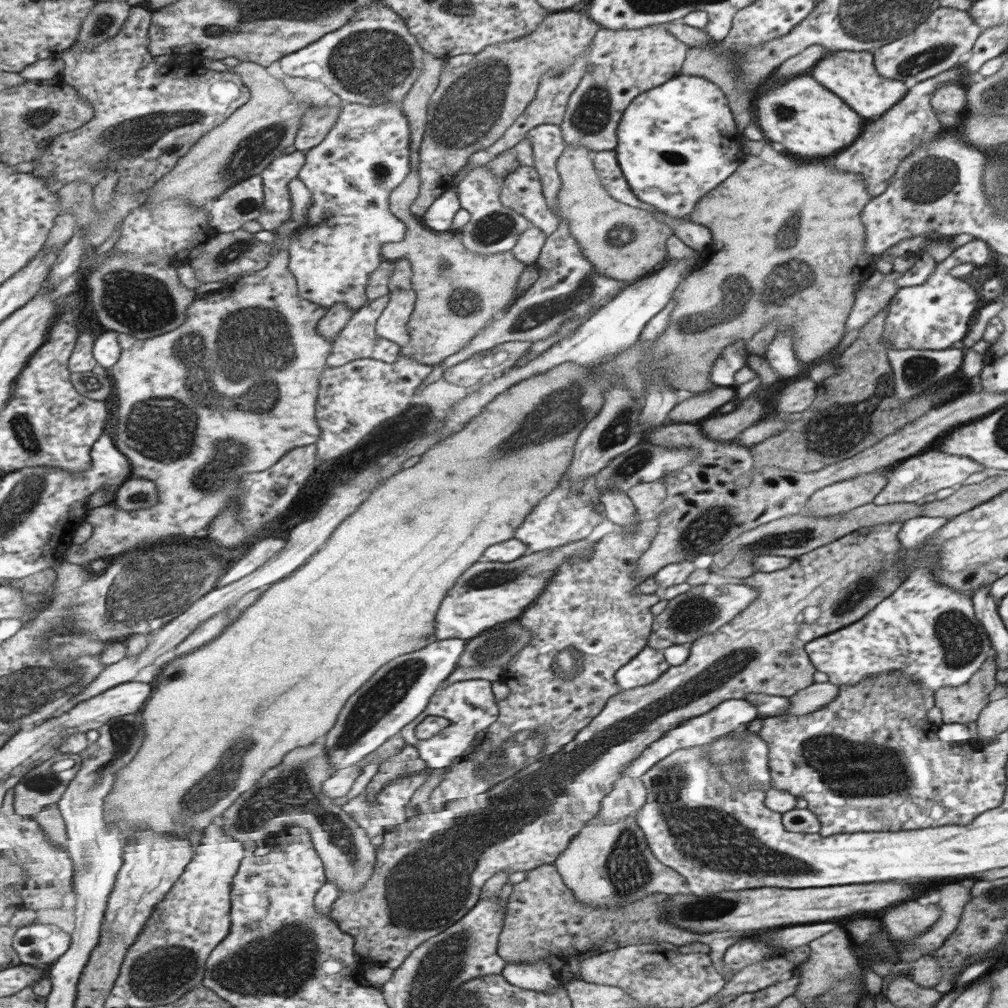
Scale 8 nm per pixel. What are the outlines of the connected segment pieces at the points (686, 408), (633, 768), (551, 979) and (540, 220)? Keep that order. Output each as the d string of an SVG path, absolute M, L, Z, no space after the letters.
M713 388L709 392L703 394L695 394L683 402L679 402L669 414L667 414L667 422L677 422L677 424L701 424L703 420L707 420L709 412L713 412L715 408L723 406L725 402L729 402L733 398L733 390L731 388Z
M743 698L743 700L727 700L727 702L719 704L719 706L715 706L711 712L705 712L705 716L697 716L697 718L685 722L685 724L679 724L675 730L667 732L661 740L657 740L655 744L651 744L633 764L627 764L625 776L629 776L629 778L641 778L647 770L651 770L655 764L659 764L659 762L665 760L667 756L671 756L671 754L675 754L675 752L679 752L679 750L707 746L707 744L711 744L713 740L717 740L719 736L723 736L723 734L727 734L727 732L745 728L745 724L753 722L757 716L759 716L757 704L747 702L745 698Z
M505 962L505 968L501 972L501 976L523 990L531 990L531 992L543 992L543 994L553 994L559 988L563 988L563 984L555 978L553 968L549 966L549 962L535 962L535 964L509 964Z
M519 166L505 176L503 184L503 204L525 216L533 228L539 228L545 234L545 240L557 230L559 220L549 210L543 198L543 186L535 168Z

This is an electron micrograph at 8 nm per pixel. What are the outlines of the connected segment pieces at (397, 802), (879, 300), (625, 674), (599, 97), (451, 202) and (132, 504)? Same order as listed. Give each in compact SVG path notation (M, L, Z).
M427 768L427 772L423 772L421 776L409 776L409 778L405 778L405 780L397 780L395 784L389 784L387 788L383 788L383 790L379 792L375 806L369 804L365 792L361 792L359 796L351 798L343 808L347 810L347 814L353 814L353 820L355 820L361 828L365 828L365 832L367 832L369 838L371 838L371 836L385 836L387 832L393 830L393 826L397 826L397 824L401 824L401 822L405 820L405 810L403 810L403 806L409 802L411 794L425 782L425 778L427 778L429 774L431 774L431 770Z
M885 276L883 282L877 286L877 290L859 288L855 292L855 304L849 312L849 318L845 322L845 330L853 330L859 326L865 326L879 310L887 308L889 300L895 296L899 286L893 284L893 276Z
M645 646L637 656L633 656L629 664L621 668L621 672L615 674L615 678L623 692L645 684L653 684L657 678L665 676L665 672L669 672L669 662L665 660L665 652Z
M667 24L629 32L599 28L585 54L585 74L571 94L565 118L559 124L565 142L583 144L593 154L599 150L613 150L617 146L615 132L625 108L637 94L677 78L687 50L689 48L669 32Z
M451 186L439 200L435 200L429 210L421 216L423 224L429 226L431 230L443 234L447 230L451 230L451 222L453 222L453 216L461 210L459 206L459 194L457 194L457 188Z
M129 480L125 482L125 488L117 492L115 506L119 508L119 514L131 514L141 510L151 510L155 504L159 504L159 490L151 480Z

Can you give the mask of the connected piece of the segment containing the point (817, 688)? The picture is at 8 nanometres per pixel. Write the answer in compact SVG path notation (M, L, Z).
M821 682L821 684L813 684L809 688L805 688L803 692L797 692L795 696L791 696L791 708L789 708L789 714L785 716L791 716L791 714L811 714L811 712L817 712L821 708L825 708L827 704L831 704L835 698L839 696L839 686L837 684L831 684L831 682Z

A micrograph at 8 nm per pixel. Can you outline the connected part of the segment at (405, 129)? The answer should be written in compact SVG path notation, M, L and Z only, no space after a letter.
M345 104L333 132L329 132L323 144L307 152L307 164L299 176L309 186L309 190L313 190L315 198L309 224L297 232L297 238L289 246L289 270L293 276L297 276L301 294L305 298L325 308L347 302L355 312L367 304L367 284L371 282L371 274L383 262L381 244L401 242L407 236L405 222L397 220L389 212L387 196L405 180L409 170L409 126L401 108L397 104Z

